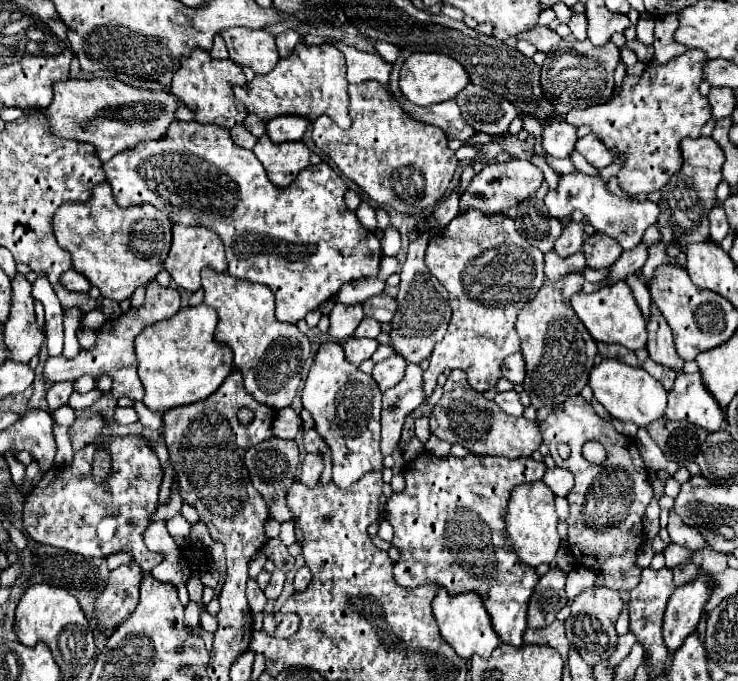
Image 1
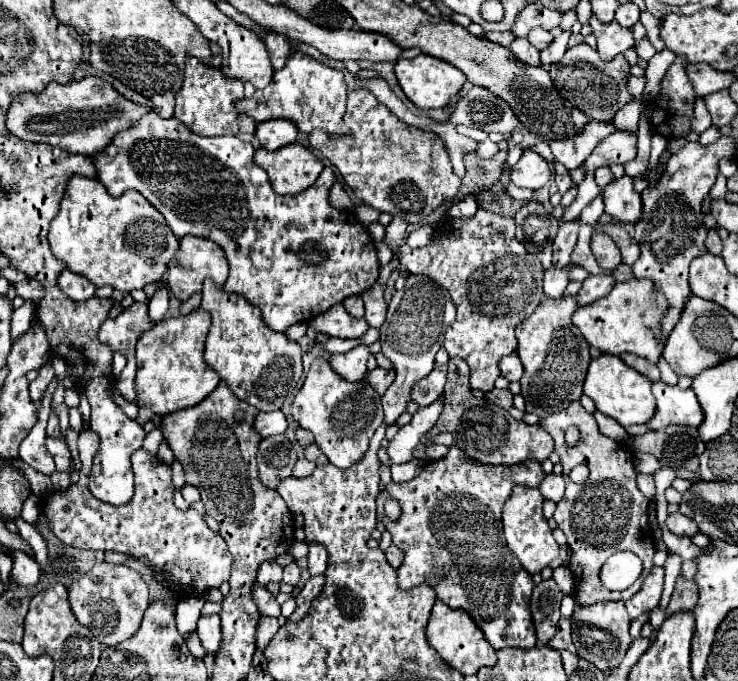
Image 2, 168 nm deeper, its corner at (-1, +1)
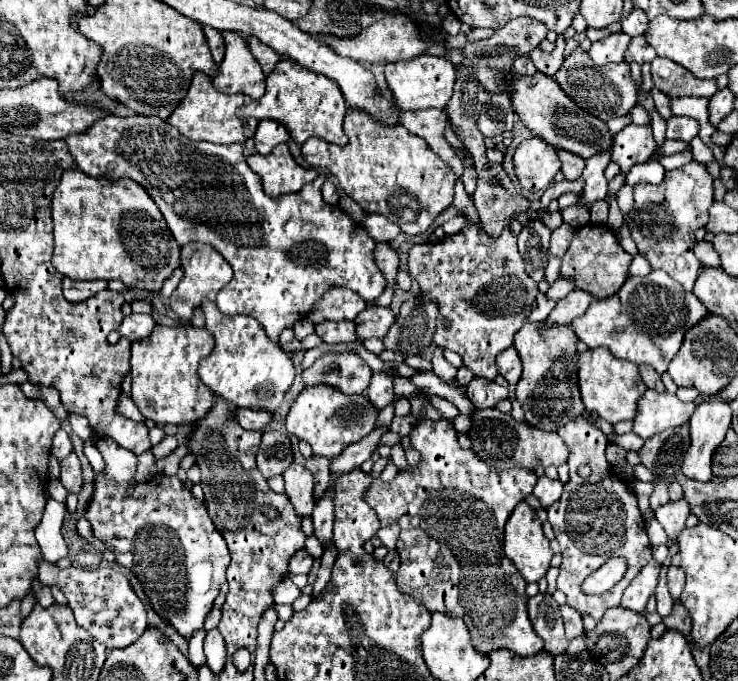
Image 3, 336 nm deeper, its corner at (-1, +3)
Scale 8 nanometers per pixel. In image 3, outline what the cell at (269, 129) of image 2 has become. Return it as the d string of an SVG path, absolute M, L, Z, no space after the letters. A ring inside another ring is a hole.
M261 120L259 126L257 126L257 132L253 136L255 150L259 154L269 154L277 144L287 142L289 138L291 138L289 132L277 120Z

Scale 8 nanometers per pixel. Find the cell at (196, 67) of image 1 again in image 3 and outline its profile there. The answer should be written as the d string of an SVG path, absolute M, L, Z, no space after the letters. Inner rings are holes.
M195 72L189 92L183 98L183 102L175 108L175 112L167 118L169 124L173 124L181 134L189 136L191 140L209 140L215 144L233 144L233 142L245 142L255 134L257 120L253 118L239 118L235 110L243 106L245 94L223 94L213 88L211 78L203 72Z

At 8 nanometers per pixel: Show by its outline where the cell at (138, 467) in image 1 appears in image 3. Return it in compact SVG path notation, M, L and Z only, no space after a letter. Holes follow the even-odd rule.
M99 438L97 450L103 454L105 470L101 474L95 474L93 496L87 502L85 510L85 518L91 524L93 536L115 554L121 566L129 568L139 578L139 582L143 582L145 594L151 606L157 610L157 614L167 624L177 628L181 636L189 638L195 630L203 628L203 620L207 612L213 608L213 600L219 594L219 586L225 582L225 572L231 560L229 548L221 532L213 526L211 518L207 516L207 508L199 500L195 500L191 492L183 488L179 478L165 478L165 484L161 484L159 478L139 484L133 480L137 468L137 456L133 452L121 448L109 438Z

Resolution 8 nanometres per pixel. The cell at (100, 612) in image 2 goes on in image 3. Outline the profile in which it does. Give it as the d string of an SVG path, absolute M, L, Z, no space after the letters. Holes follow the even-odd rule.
M39 560L37 568L39 568L37 576L41 584L45 586L57 584L67 596L69 608L73 610L77 624L107 648L125 648L145 632L147 628L145 604L139 600L139 596L131 588L129 578L121 570L109 566L97 570L83 570L71 566L61 570L45 560Z

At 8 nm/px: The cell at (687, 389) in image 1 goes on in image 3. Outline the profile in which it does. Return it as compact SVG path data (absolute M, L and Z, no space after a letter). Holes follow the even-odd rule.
M647 390L639 402L639 410L633 422L633 432L641 438L655 436L665 428L687 424L695 412L695 402L681 402L675 394Z

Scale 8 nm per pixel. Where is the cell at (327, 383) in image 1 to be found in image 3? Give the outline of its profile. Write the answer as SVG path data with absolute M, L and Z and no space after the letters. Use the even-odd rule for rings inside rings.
M329 384L305 386L295 398L289 414L287 414L287 432L309 442L313 454L325 458L337 458L349 444L355 444L363 436L367 436L377 422L379 410L365 394L347 396Z

